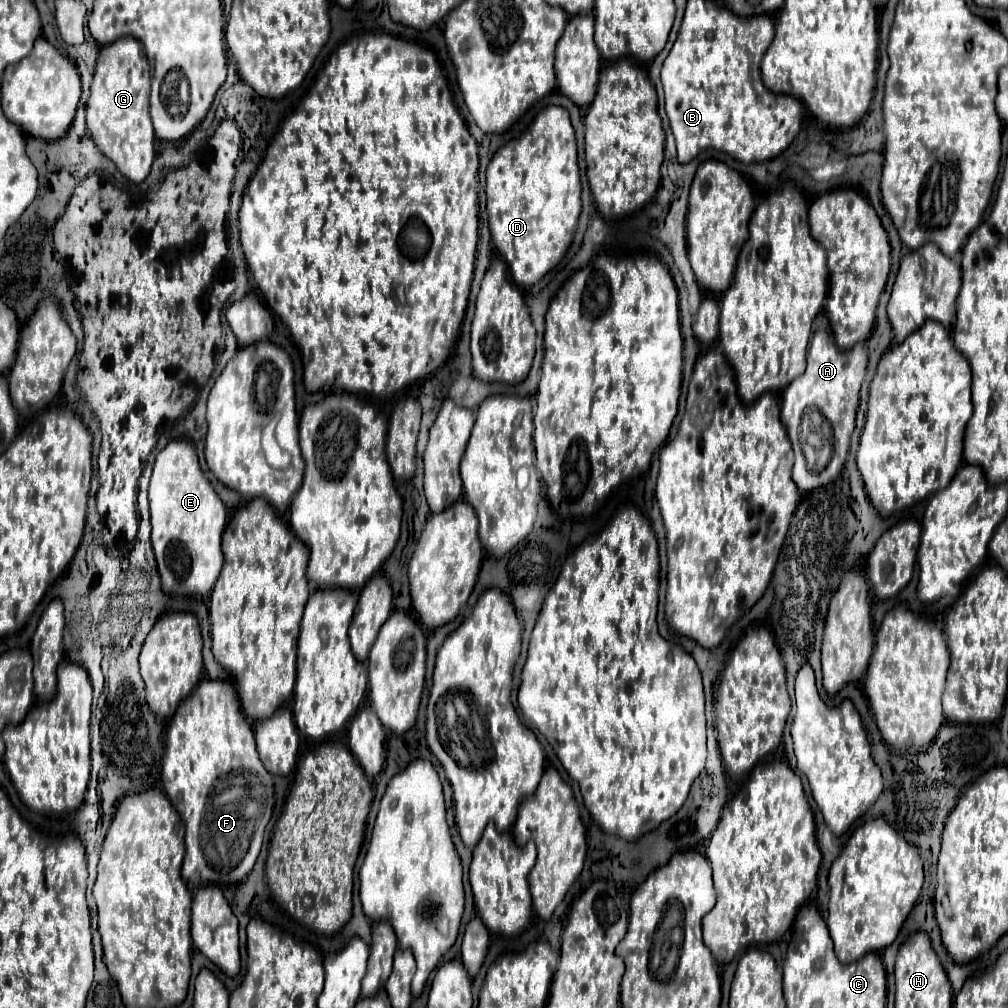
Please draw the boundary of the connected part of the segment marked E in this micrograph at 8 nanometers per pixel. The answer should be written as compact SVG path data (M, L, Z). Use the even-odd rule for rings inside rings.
M171 441L157 455L149 483L149 511L151 547L163 591L171 597L205 597L213 589L223 565L221 535L227 523L227 509L203 475L191 441Z

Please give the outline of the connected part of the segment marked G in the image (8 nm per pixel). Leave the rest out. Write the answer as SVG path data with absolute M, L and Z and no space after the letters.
M121 37L105 45L99 53L91 95L87 99L87 129L97 149L109 157L115 167L133 183L141 183L155 159L155 133L149 117L151 69L143 47L133 37Z

